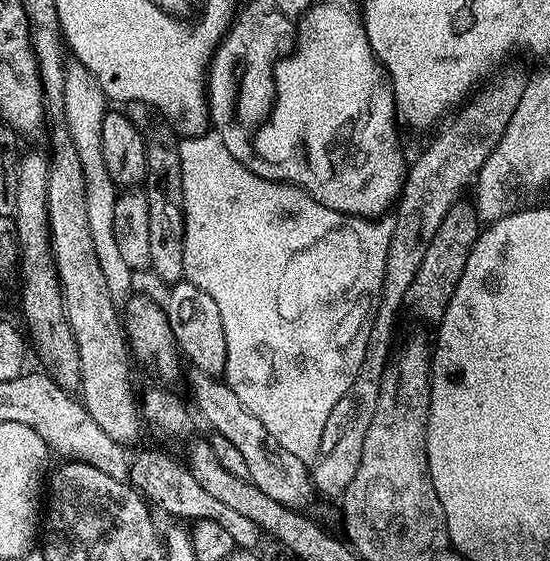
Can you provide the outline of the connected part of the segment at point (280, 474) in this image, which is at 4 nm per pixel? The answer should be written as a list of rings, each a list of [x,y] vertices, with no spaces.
[[[195,374],[191,384],[195,387],[195,404],[201,415],[207,419],[212,433],[224,436],[245,458],[246,479],[257,486],[263,494],[269,494],[282,504],[291,504],[303,496],[303,488],[312,487],[309,464],[306,459],[282,448],[276,440],[271,439],[269,430],[243,403],[237,394],[222,379],[204,374]]]

